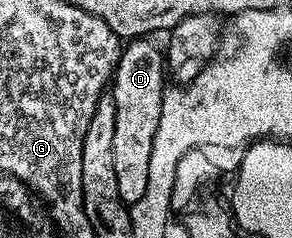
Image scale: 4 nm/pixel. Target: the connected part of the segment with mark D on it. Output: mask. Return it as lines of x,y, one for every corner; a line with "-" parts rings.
150,38
131,39
123,47
112,77
112,95
116,106
112,163
116,165
116,187
120,189
120,198
127,206
140,202
144,189
148,187
148,161
152,159
152,142
156,142
156,126
160,126
162,96
168,87
163,49
159,45
157,48
152,41

